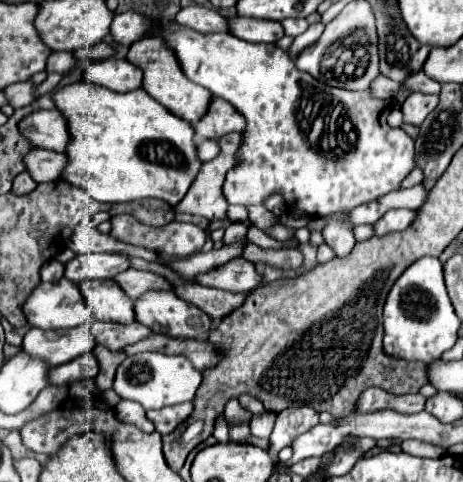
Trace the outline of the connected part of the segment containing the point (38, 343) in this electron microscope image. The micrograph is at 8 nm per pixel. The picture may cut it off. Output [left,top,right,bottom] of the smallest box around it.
[24,322,96,366]

